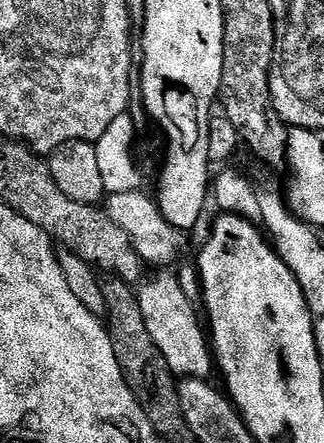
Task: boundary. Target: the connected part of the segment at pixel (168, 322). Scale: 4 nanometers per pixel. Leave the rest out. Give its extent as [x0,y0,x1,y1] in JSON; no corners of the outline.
[137,268,215,379]

